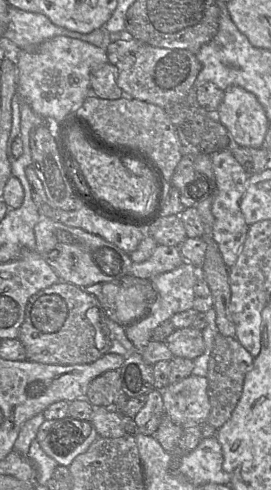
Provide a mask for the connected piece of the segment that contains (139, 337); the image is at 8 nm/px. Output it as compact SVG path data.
M184 261L178 268L159 274L152 279L145 279L151 285L153 283L157 290L156 302L137 321L126 326L125 333L135 346L135 350L143 350L151 341L153 331L163 322L179 312L193 308L194 287L200 278L200 269L189 262Z

